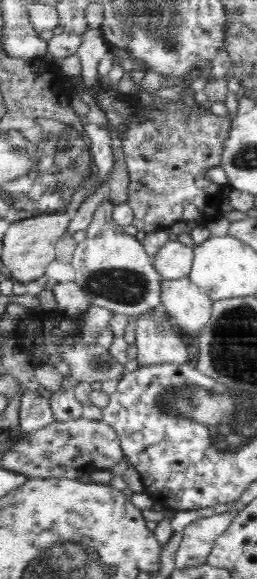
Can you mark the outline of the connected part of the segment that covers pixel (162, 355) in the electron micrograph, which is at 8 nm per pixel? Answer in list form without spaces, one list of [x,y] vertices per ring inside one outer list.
[[[152,309],[143,312],[137,316],[135,320],[135,332],[136,332],[136,346],[137,346],[137,362],[138,366],[151,366],[151,364],[161,362],[176,362],[185,363],[188,362],[187,347],[183,343],[181,337],[177,336],[176,331],[173,328],[174,323],[172,321],[169,324],[158,324],[154,321],[154,314]]]

